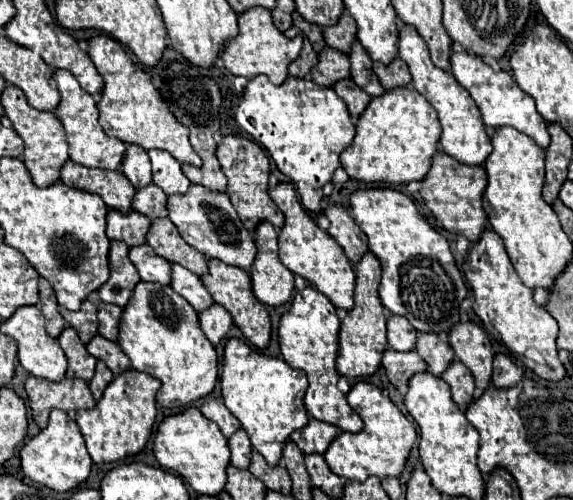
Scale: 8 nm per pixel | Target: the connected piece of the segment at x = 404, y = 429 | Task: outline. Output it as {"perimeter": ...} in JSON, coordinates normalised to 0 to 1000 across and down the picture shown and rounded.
{"perimeter":[[[620,764],[613,780],[606,784],[606,804],[630,832],[634,860],[623,868],[595,864],[574,888],[567,904],[567,920],[578,944],[606,960],[623,960],[623,964],[634,964],[640,952],[658,952],[658,956],[689,952],[693,956],[728,876],[724,848],[675,792],[668,792],[658,772],[644,764]]]}

